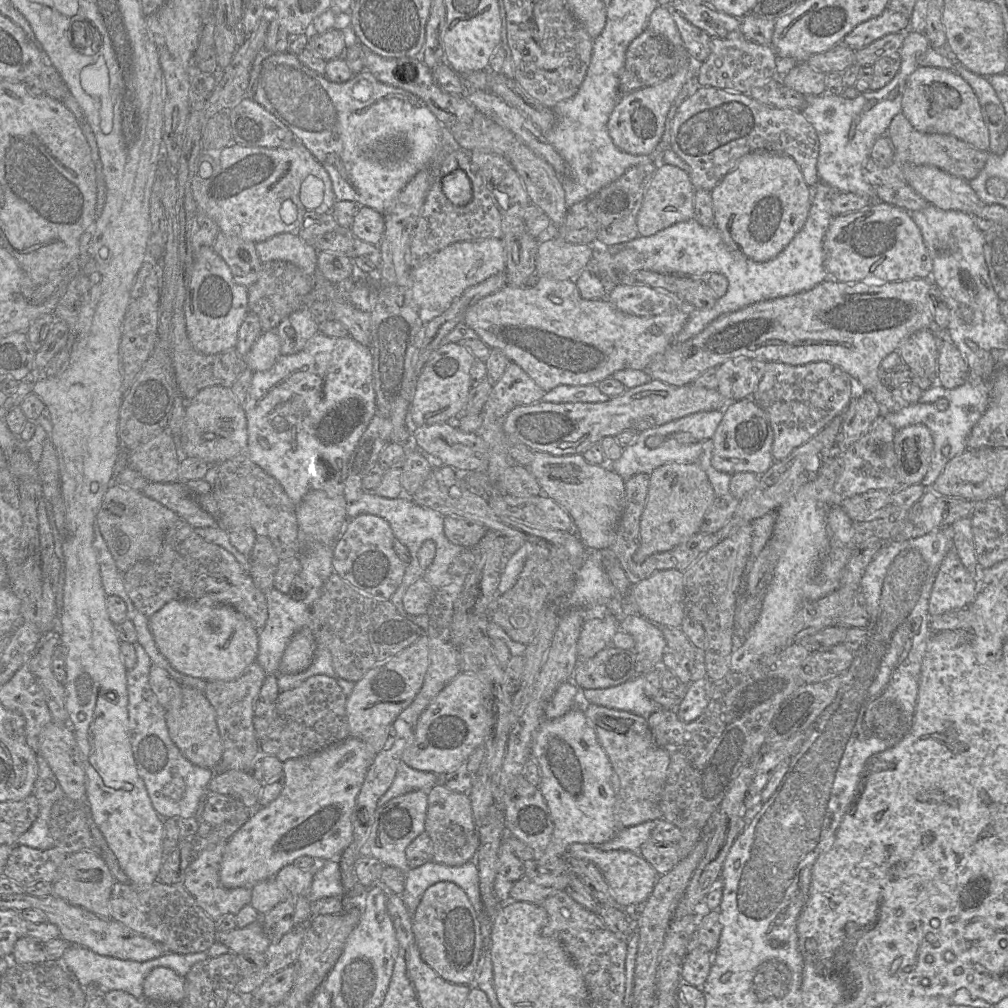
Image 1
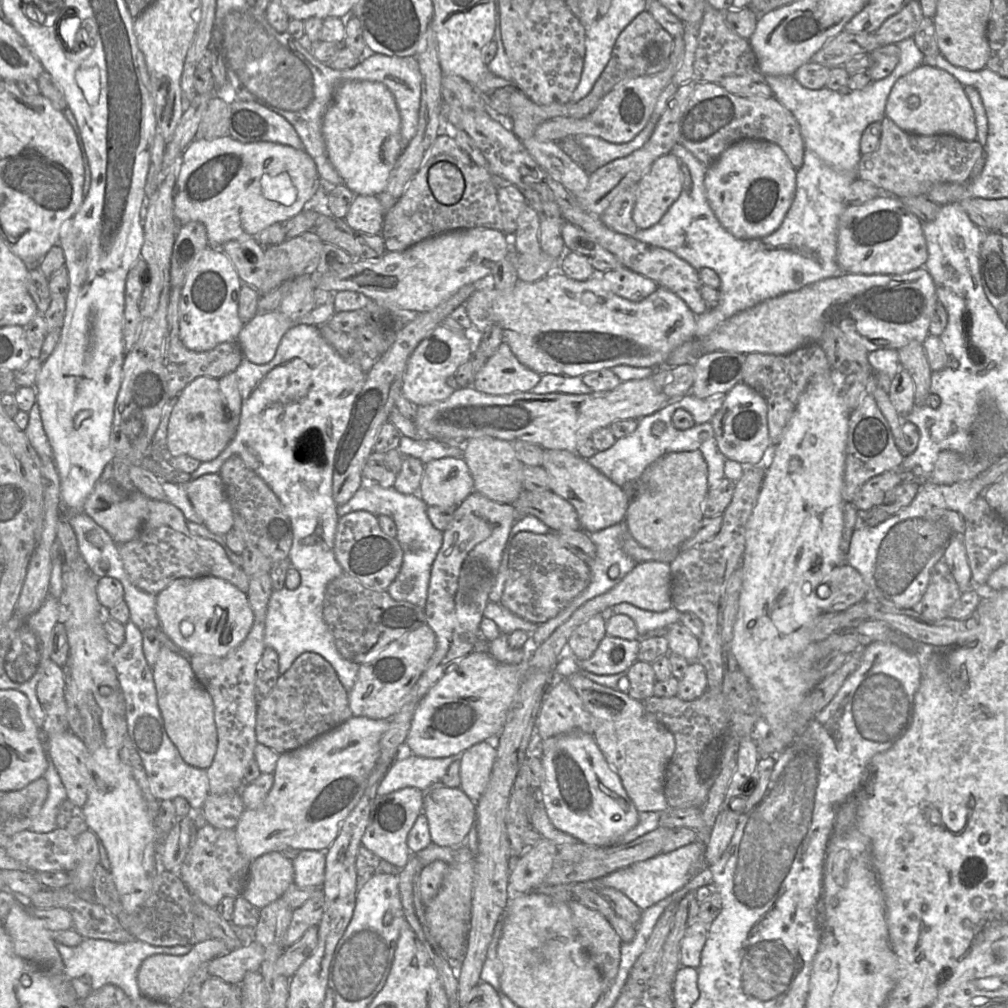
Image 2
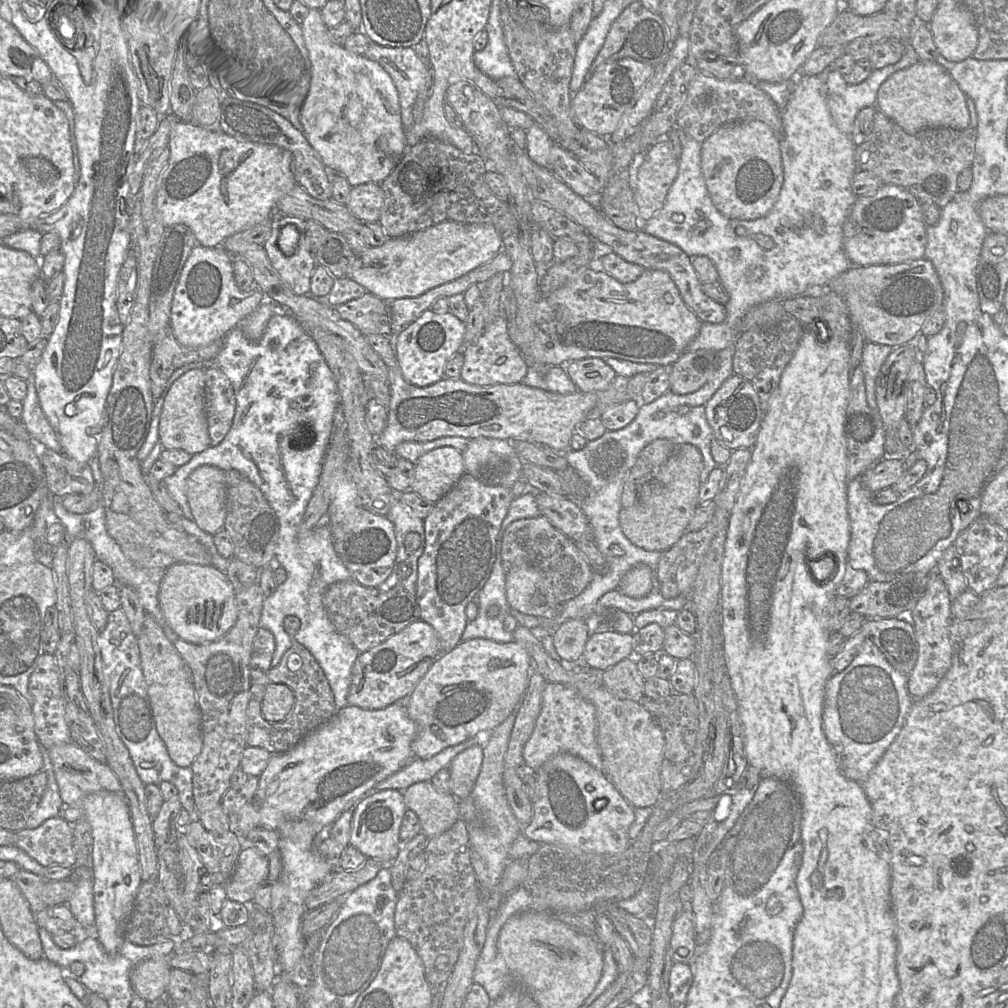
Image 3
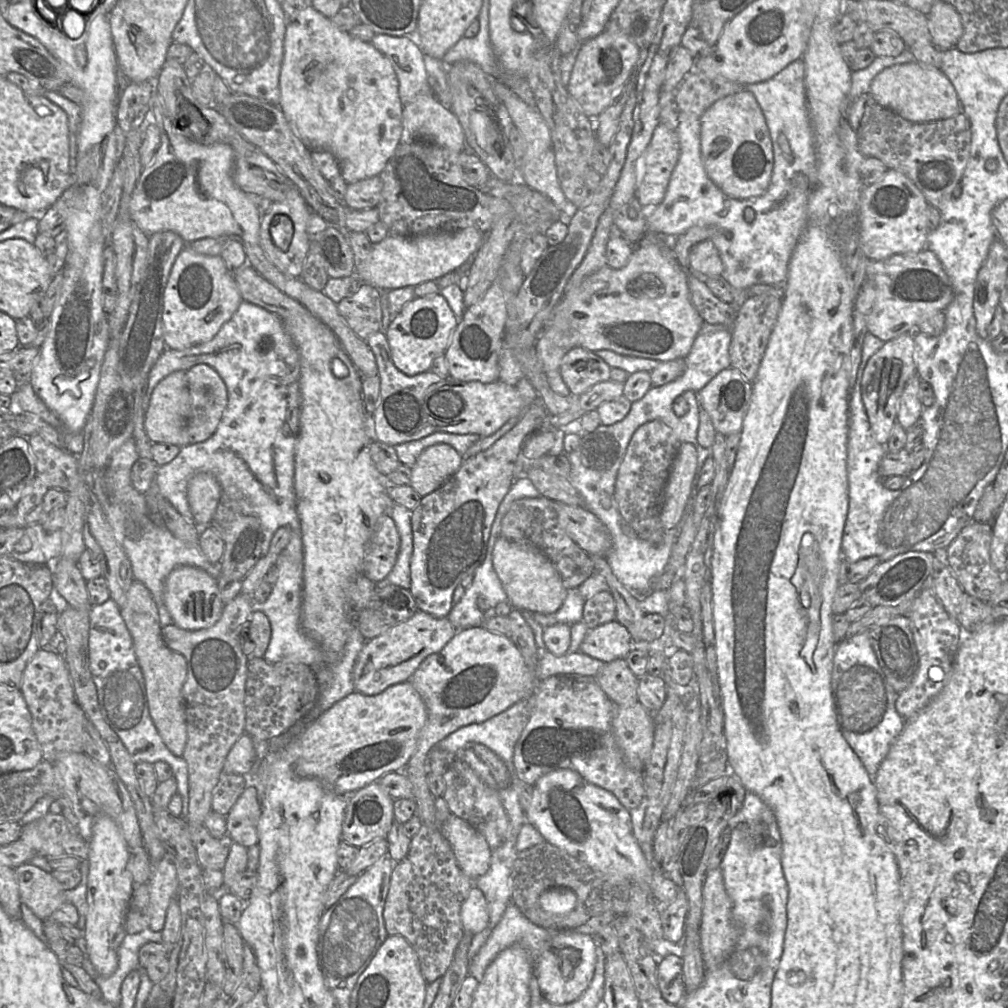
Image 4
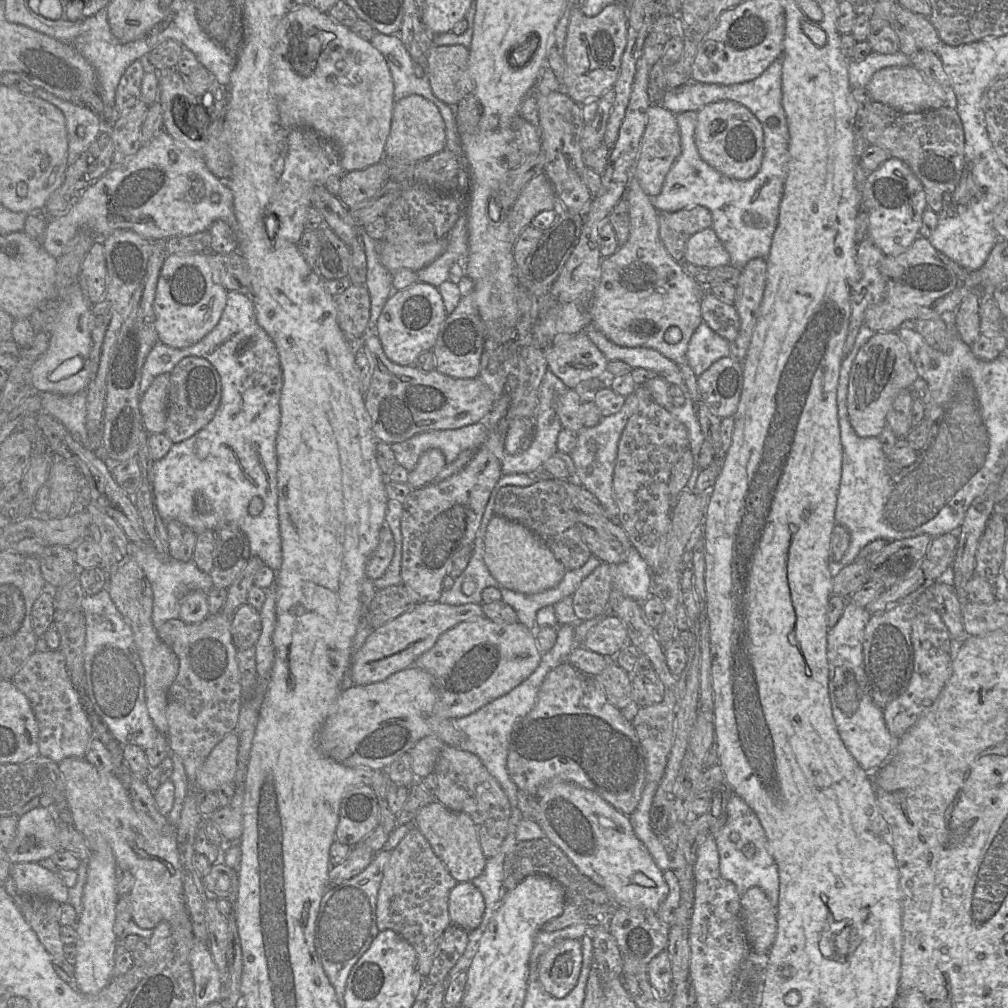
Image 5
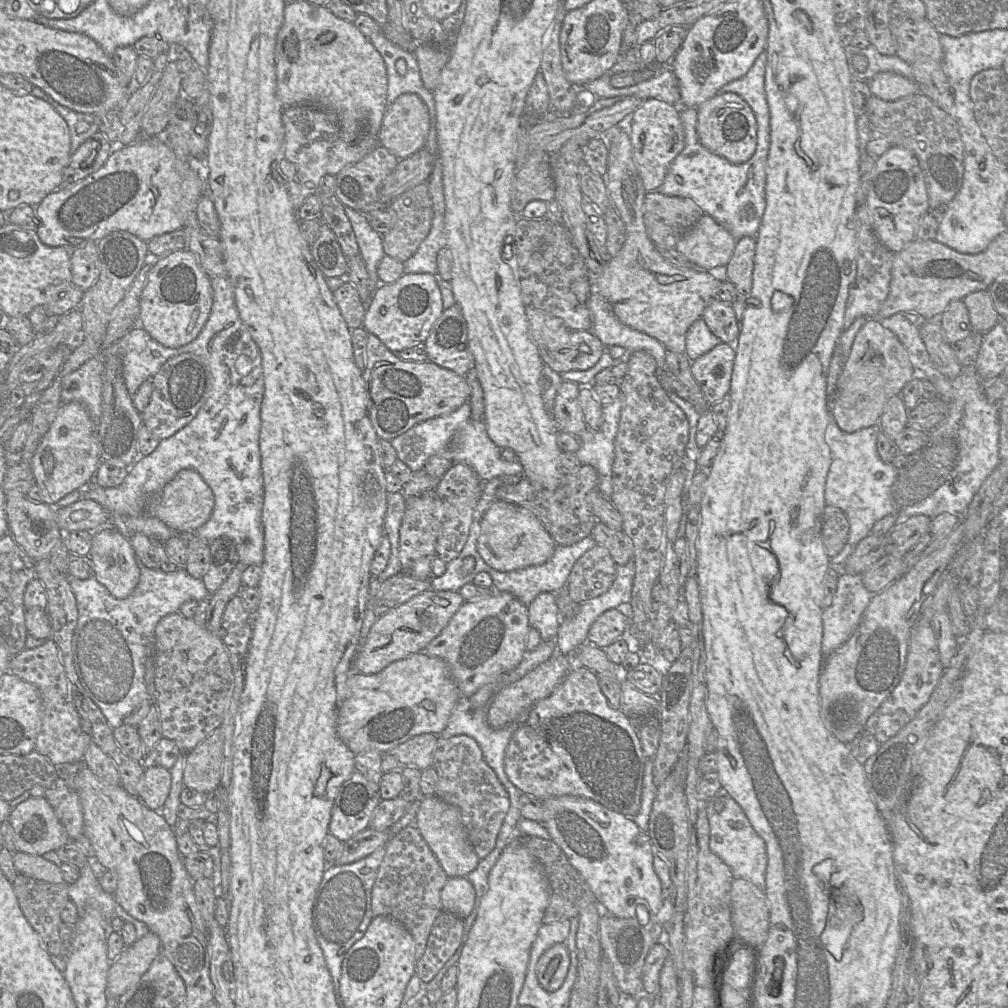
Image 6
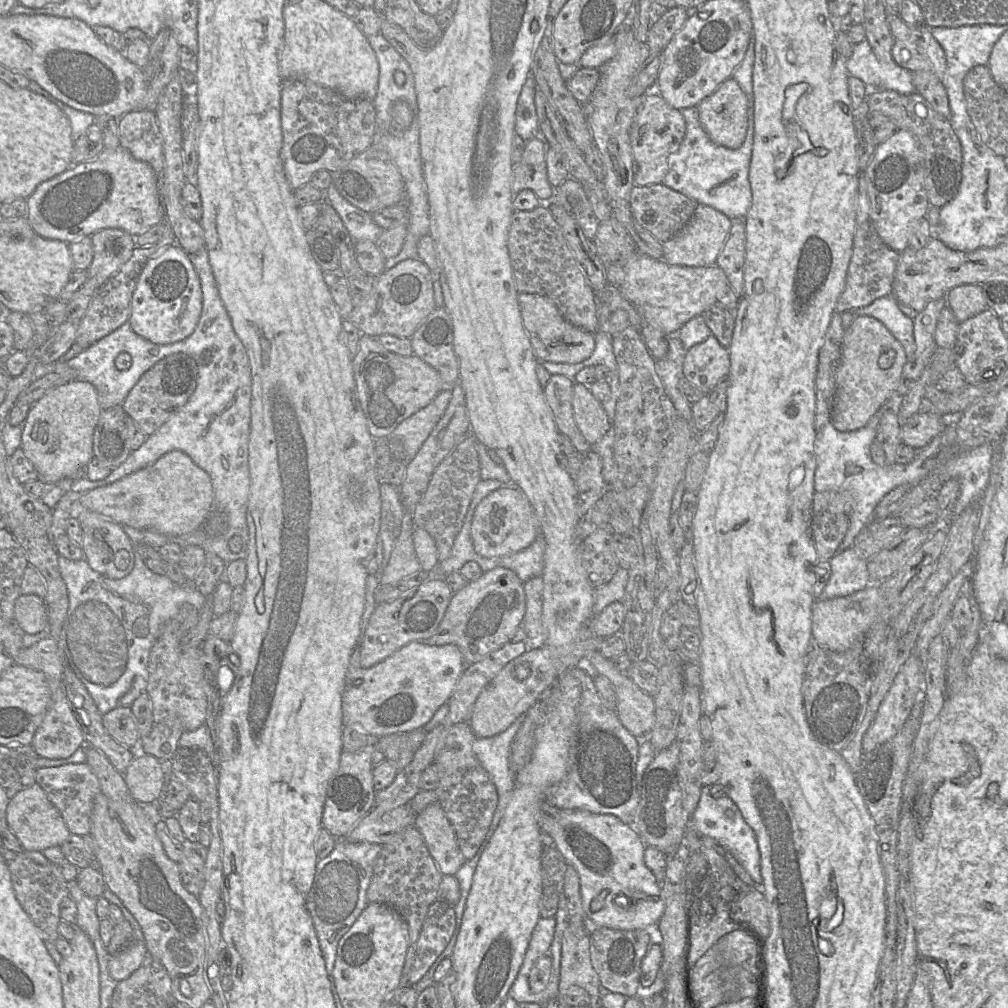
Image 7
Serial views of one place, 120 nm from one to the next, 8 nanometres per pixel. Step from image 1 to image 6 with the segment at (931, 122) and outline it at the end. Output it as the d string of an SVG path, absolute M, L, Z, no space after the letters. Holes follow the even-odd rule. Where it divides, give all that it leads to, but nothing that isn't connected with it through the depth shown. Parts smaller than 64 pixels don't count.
M880 72L867 83L871 94L885 101L895 101L919 92L914 81L894 72Z

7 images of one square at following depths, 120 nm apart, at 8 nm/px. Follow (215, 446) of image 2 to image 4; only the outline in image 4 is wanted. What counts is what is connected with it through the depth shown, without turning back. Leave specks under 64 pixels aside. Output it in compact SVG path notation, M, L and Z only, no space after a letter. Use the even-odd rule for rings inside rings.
M176 371L162 379L153 389L145 413L144 428L152 443L169 443L179 447L190 444L187 421L190 414L190 395L186 371Z

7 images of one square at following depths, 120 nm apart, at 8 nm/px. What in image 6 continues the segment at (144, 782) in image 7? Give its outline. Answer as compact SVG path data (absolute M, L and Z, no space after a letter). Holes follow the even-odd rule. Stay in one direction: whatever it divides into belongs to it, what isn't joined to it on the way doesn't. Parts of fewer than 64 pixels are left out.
M161 766L144 769L138 797L150 810L160 812L171 787L170 771Z

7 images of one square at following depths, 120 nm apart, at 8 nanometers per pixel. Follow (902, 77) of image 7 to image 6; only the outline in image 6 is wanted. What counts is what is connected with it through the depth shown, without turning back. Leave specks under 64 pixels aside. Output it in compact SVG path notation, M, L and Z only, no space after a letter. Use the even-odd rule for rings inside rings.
M871 44L864 49L848 46L845 54L847 57L849 72L854 80L860 80L867 83L880 72L894 72L914 81L912 64L903 61L896 54L892 56L882 55ZM854 55L866 57L868 65L864 72L856 71L852 65L851 59Z

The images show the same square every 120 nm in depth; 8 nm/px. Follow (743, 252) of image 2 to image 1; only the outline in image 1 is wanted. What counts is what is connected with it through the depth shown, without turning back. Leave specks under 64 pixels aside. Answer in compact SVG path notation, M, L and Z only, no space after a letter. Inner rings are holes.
M819 181L811 191L811 203L803 227L789 244L774 258L766 262L754 262L741 252L729 249L722 241L718 229L703 227L695 218L675 223L656 234L641 237L610 247L596 246L590 267L600 278L606 294L621 284L623 279L638 270L661 274L705 277L712 273L723 274L728 280L728 289L709 309L691 309L682 330L675 338L683 342L700 333L718 317L738 311L754 303L795 295L811 290L828 279L824 268L824 238L835 217L832 200L839 193Z

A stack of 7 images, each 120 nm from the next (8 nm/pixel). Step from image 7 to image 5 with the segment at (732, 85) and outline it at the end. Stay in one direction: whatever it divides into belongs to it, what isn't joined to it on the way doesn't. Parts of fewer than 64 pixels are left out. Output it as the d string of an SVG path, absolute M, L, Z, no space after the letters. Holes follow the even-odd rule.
M722 100L705 105L697 111L695 143L701 158L722 175L751 179L759 171L764 151L762 125L743 104Z

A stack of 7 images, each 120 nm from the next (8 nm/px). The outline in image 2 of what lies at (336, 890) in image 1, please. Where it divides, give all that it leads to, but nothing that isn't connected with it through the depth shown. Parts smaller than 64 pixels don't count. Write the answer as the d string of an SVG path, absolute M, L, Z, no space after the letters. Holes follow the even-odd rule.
M300 850L292 860L293 884L299 888L321 888L325 876L325 851Z

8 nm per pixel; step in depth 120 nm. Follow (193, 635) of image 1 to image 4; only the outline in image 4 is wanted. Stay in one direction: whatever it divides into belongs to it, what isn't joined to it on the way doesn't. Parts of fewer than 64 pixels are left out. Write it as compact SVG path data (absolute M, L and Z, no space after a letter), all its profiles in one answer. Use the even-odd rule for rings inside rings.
M178 566L169 573L164 583L163 597L173 623L189 631L213 626L219 620L224 608L217 580L207 572L192 566Z

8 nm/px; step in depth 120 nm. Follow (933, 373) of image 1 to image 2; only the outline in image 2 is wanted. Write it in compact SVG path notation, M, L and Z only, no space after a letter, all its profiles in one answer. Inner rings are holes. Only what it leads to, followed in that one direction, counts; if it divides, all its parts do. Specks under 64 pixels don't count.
M912 341L898 352L901 367L910 374L914 383L914 403L920 405L930 394L932 372L923 345Z

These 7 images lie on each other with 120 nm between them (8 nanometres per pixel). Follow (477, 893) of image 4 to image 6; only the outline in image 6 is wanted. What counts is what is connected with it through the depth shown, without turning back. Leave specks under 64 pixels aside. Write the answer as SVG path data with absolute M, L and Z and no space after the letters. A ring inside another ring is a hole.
M466 877L448 878L442 891L442 908L464 920L473 910L476 893Z

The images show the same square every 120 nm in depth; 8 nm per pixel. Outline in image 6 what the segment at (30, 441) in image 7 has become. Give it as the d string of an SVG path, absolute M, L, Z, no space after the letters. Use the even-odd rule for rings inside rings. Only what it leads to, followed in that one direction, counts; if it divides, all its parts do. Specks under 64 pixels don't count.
M79 402L62 403L31 460L31 470L41 489L43 502L52 506L70 492L93 481L101 462L97 425L88 411Z

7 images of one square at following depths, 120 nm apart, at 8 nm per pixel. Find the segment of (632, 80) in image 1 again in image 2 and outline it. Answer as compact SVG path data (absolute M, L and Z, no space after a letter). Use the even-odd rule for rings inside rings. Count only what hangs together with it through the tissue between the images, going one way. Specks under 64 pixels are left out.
M644 10L618 36L609 62L587 96L577 102L569 101L565 104L552 103L542 105L533 102L526 95L515 92L510 97L510 113L529 114L530 116L538 116L538 118L543 120L550 120L554 117L585 117L597 107L600 100L618 83L640 76L653 75L666 69L673 49L673 40L672 35L665 30L649 11Z

